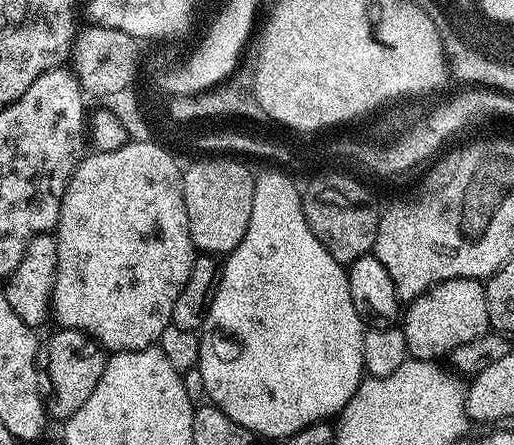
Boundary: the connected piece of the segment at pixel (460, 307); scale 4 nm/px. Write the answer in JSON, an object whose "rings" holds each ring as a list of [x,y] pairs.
{"rings":[[[475,277],[450,279],[417,297],[403,310],[402,328],[409,358],[436,361],[447,358],[456,348],[489,332],[485,282]]]}

